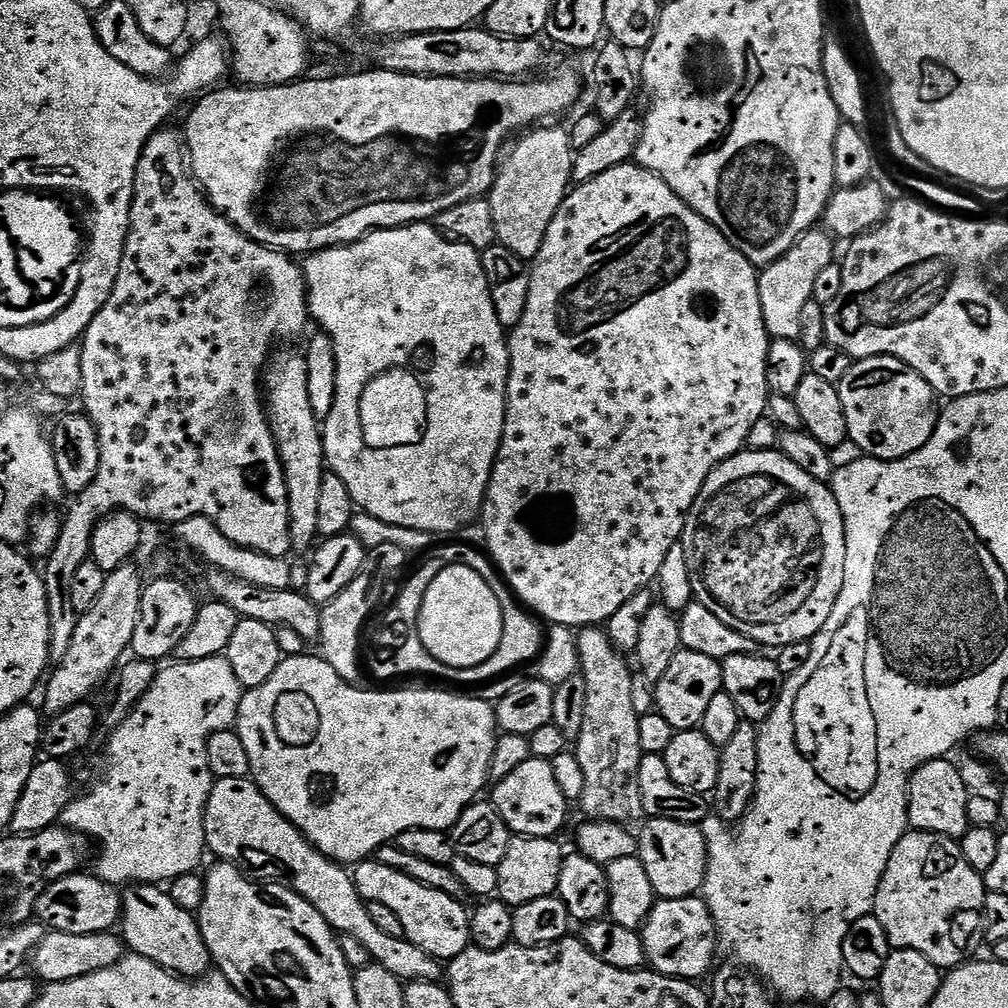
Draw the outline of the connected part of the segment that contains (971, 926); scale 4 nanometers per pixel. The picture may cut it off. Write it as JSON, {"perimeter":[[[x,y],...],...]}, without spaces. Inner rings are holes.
{"perimeter":[[[909,830],[886,862],[874,914],[893,949],[918,950],[941,970],[951,970],[967,964],[985,943],[985,895],[983,875],[966,862],[953,837]]]}

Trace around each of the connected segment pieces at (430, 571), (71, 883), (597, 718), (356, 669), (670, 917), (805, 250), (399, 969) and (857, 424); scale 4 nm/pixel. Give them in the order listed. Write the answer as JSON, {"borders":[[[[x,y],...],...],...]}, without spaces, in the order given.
{"borders":[[[[428,560],[425,564],[420,564],[408,576],[408,581],[400,588],[400,593],[396,596],[396,601],[388,608],[388,613],[384,616],[384,621],[380,624],[380,633],[372,640],[372,645],[366,648],[366,668],[373,672],[380,680],[392,680],[395,676],[417,676],[417,681],[423,682],[428,686],[435,686],[441,690],[460,690],[465,686],[472,686],[472,676],[470,676],[470,668],[451,668],[442,662],[438,662],[438,658],[434,658],[434,654],[430,654],[430,650],[426,650],[426,646],[422,646],[422,638],[420,637],[420,611],[422,610],[422,598],[426,598],[426,590],[430,590],[430,582],[434,582],[434,578],[439,574],[442,564],[441,561]]],[[[79,871],[73,872],[71,876],[63,876],[61,880],[49,884],[48,889],[36,899],[34,916],[45,929],[62,934],[98,934],[113,931],[121,923],[124,911],[121,889],[115,884],[108,884],[95,874],[84,875],[83,871]]],[[[600,626],[581,628],[576,632],[576,645],[580,659],[579,676],[586,678],[586,719],[582,721],[582,734],[574,742],[574,753],[578,765],[585,774],[585,789],[578,801],[578,807],[585,812],[589,821],[631,825],[631,820],[644,816],[642,794],[638,790],[638,766],[641,751],[638,742],[638,722],[641,715],[636,713],[631,693],[633,669],[628,669],[625,653],[615,648],[610,642],[607,631]]],[[[387,544],[386,546],[374,546],[367,549],[364,557],[364,568],[354,578],[354,582],[350,582],[350,586],[346,590],[342,590],[342,594],[338,594],[338,598],[334,598],[329,604],[323,605],[320,609],[320,621],[322,622],[322,630],[320,631],[320,639],[318,641],[319,655],[330,666],[334,666],[334,674],[338,674],[344,680],[356,682],[360,676],[360,668],[362,672],[362,644],[360,648],[360,635],[364,632],[364,623],[368,620],[368,615],[372,612],[372,604],[364,595],[372,588],[372,580],[379,578],[383,572],[388,572],[391,568],[396,568],[400,563],[406,560],[406,554],[398,546]]],[[[699,895],[673,900],[657,899],[650,910],[648,921],[644,923],[642,939],[644,958],[651,971],[673,976],[676,980],[693,982],[699,981],[699,976],[706,975],[708,971],[713,971],[712,959],[716,956],[718,933],[708,904]]],[[[827,231],[805,232],[789,252],[782,254],[782,258],[767,265],[759,273],[762,318],[772,340],[799,341],[802,310],[806,307],[806,302],[813,299],[814,282],[818,274],[822,274],[822,270],[826,270],[826,266],[837,259],[835,243],[837,241]]],[[[222,778],[216,780],[210,790],[210,798],[204,807],[204,843],[207,851],[212,852],[221,861],[236,865],[241,872],[255,878],[260,882],[271,882],[281,884],[290,890],[297,892],[326,922],[331,926],[333,932],[340,936],[355,938],[366,946],[369,957],[375,963],[386,966],[390,974],[394,974],[401,982],[413,980],[439,981],[442,976],[441,961],[435,960],[430,954],[426,954],[414,942],[404,938],[390,938],[383,930],[378,930],[368,913],[366,901],[358,894],[353,873],[343,864],[337,864],[326,854],[322,854],[313,846],[308,839],[295,828],[284,815],[262,794],[260,787],[251,778]]],[[[893,356],[857,360],[838,386],[846,410],[848,439],[873,460],[897,460],[914,454],[934,434],[938,397],[926,378]]]]}

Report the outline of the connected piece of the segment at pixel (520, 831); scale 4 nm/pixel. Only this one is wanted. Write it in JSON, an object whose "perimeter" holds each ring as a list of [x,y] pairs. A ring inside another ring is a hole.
{"perimeter":[[[533,758],[522,762],[514,774],[506,774],[506,778],[498,781],[495,787],[490,796],[491,803],[495,804],[498,814],[502,814],[506,826],[515,835],[555,837],[555,832],[563,826],[564,819],[568,816],[570,801],[563,796],[558,780],[554,778],[550,760]]]}

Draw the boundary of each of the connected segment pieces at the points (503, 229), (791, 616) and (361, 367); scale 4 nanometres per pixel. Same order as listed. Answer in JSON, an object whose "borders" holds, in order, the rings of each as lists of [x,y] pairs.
{"borders":[[[[536,126],[525,131],[512,149],[507,149],[496,169],[496,180],[486,199],[494,214],[494,230],[498,243],[514,250],[518,258],[535,260],[542,250],[546,230],[554,222],[554,214],[562,206],[573,183],[574,149],[568,132],[552,126]]],[[[741,450],[726,461],[722,461],[705,480],[697,500],[693,503],[689,514],[685,519],[684,535],[680,537],[680,545],[684,547],[686,554],[686,566],[690,566],[690,586],[695,603],[706,606],[706,610],[718,614],[726,626],[738,630],[756,641],[757,645],[769,644],[773,650],[779,650],[785,644],[811,641],[826,626],[826,618],[834,610],[834,602],[838,602],[838,594],[842,590],[842,582],[846,578],[846,530],[842,510],[834,498],[831,487],[823,480],[810,478],[790,458],[786,458],[779,452],[754,452]]],[[[417,222],[414,224],[406,224],[402,228],[381,228],[379,230],[373,230],[352,244],[338,244],[334,248],[324,248],[320,252],[311,253],[311,255],[305,259],[308,261],[303,261],[302,271],[308,286],[308,310],[311,319],[313,321],[320,320],[319,327],[327,332],[328,337],[332,340],[334,354],[338,362],[338,386],[336,387],[334,406],[330,410],[330,414],[322,421],[324,458],[327,467],[334,474],[338,474],[338,478],[342,478],[342,482],[346,482],[346,490],[350,490],[352,500],[356,503],[357,509],[368,512],[374,518],[382,518],[382,522],[390,522],[394,526],[406,526],[410,530],[422,530],[423,532],[431,532],[433,534],[439,534],[439,532],[456,532],[459,528],[466,527],[475,516],[477,519],[477,517],[481,515],[484,507],[484,495],[488,489],[492,467],[496,461],[496,455],[500,449],[502,434],[504,433],[504,415],[508,409],[508,365],[510,361],[508,358],[506,330],[498,322],[498,314],[494,314],[494,302],[490,298],[488,279],[484,273],[484,267],[482,266],[480,257],[481,253],[477,251],[477,249],[471,248],[468,244],[457,244],[456,241],[448,239],[447,236],[437,231],[431,223]]]]}

